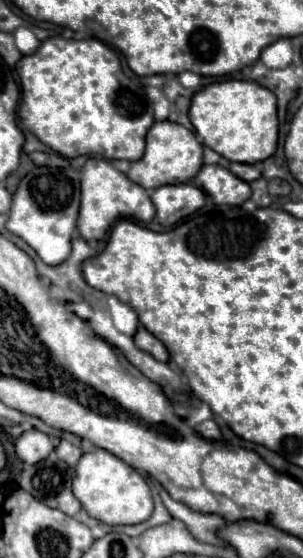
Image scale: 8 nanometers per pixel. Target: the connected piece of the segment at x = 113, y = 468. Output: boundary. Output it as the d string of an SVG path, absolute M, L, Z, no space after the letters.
M96 448L94 452L84 452L72 482L74 496L80 500L82 508L96 520L118 526L118 524L138 524L152 516L154 502L150 496L150 488L142 474L138 474L124 460L114 456L108 450Z

